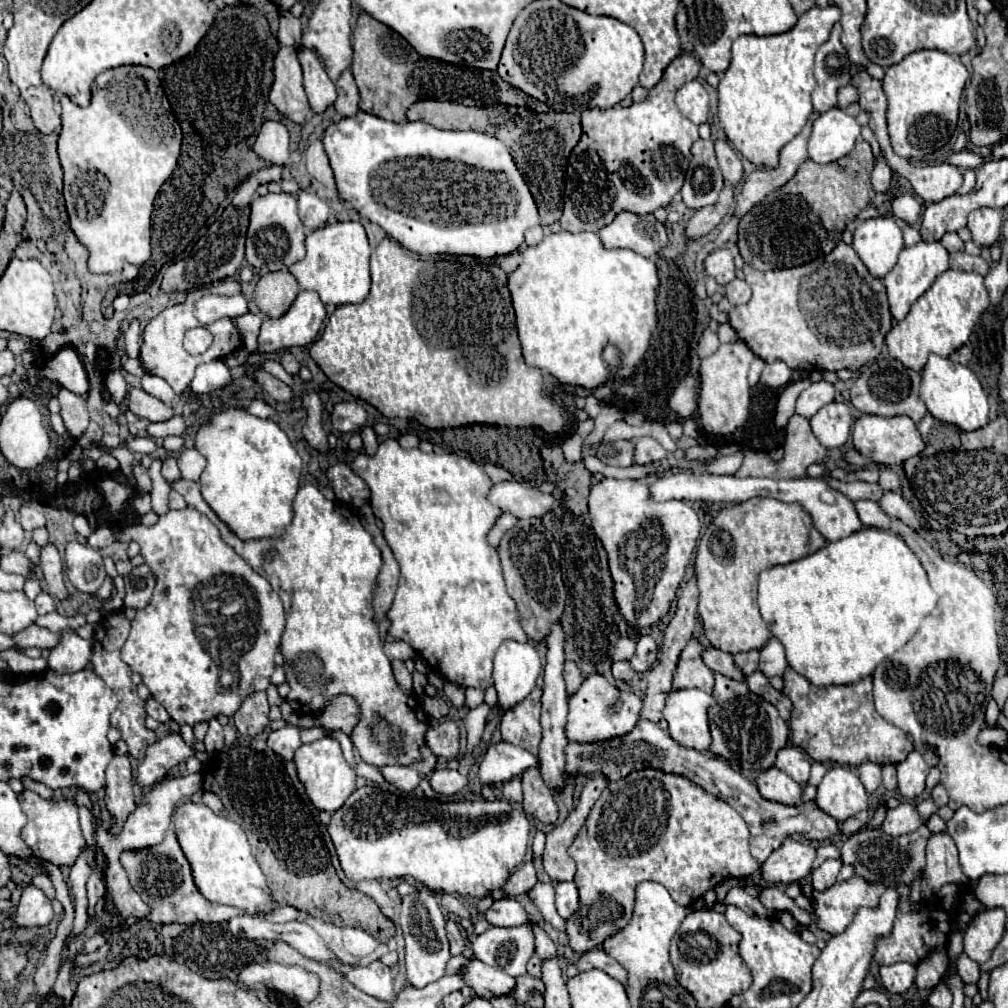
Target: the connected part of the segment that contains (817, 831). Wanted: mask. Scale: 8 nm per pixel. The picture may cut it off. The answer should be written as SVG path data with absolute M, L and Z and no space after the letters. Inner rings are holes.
M639 721L635 729L623 737L615 737L609 741L601 743L569 743L567 745L567 775L577 775L577 773L603 773L611 781L619 781L627 777L633 771L639 769L663 769L663 773L675 773L683 775L713 797L719 797L721 801L727 801L747 823L749 833L751 833L751 853L753 857L763 863L771 851L779 849L781 843L799 833L811 841L825 841L833 833L839 831L839 821L835 821L831 815L823 813L815 801L807 801L797 807L789 807L783 803L767 801L761 797L759 789L755 783L745 779L741 773L733 771L727 761L713 757L709 753L697 753L695 749L681 747L671 739L667 731L663 731L659 725L649 723L649 721Z

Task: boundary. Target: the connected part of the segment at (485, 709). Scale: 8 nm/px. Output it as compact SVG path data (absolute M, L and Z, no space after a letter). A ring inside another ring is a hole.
M483 703L483 705L479 705L479 707L475 707L475 709L471 709L467 713L467 717L465 717L465 729L467 732L466 757L471 756L473 748L479 745L483 735L483 727L485 727L485 719L487 719L489 711L491 711L491 707L487 703Z

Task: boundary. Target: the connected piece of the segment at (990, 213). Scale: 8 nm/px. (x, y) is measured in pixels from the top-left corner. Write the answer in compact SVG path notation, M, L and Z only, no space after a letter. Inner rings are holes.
M979 207L969 213L969 231L973 235L973 243L979 247L991 247L1001 237L1001 211L991 207Z

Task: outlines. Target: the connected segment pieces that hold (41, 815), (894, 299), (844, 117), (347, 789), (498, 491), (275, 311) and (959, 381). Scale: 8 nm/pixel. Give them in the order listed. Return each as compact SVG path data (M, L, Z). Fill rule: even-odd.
M23 791L21 793L21 809L27 815L27 825L21 829L23 841L45 861L53 865L67 865L71 867L79 853L85 849L85 839L83 831L79 825L79 815L77 815L77 803L73 797L55 797L55 799L43 799L33 791Z
M919 241L913 247L905 247L899 253L899 261L895 265L895 269L891 273L887 273L887 277L883 279L883 285L887 287L887 299L889 299L889 309L895 321L903 321L903 317L907 317L911 305L931 287L931 283L935 281L935 277L939 273L943 273L945 269L949 269L949 253L941 243L925 243Z
M829 109L813 123L809 137L809 157L815 163L831 163L845 157L859 137L861 125L841 109Z
M323 737L323 739L317 739L313 743L301 745L295 751L295 765L297 765L299 779L305 785L311 803L319 811L335 813L335 809L341 809L343 803L347 801L347 797L355 791L355 779L357 779L357 775L345 763L343 753L339 749L339 743L335 739L331 739L331 737Z
M503 481L493 485L489 501L507 513L513 513L519 519L527 519L527 517L543 517L549 511L553 511L557 497L551 493L541 493L539 489L527 483Z
M289 269L265 273L255 287L255 303L265 315L269 315L271 319L279 319L289 311L299 291L299 283L289 273Z
M929 355L929 361L923 369L919 397L923 399L923 403L927 405L927 411L935 419L943 423L951 423L963 431L975 431L989 423L989 401L977 375L969 367L953 363L945 357Z

